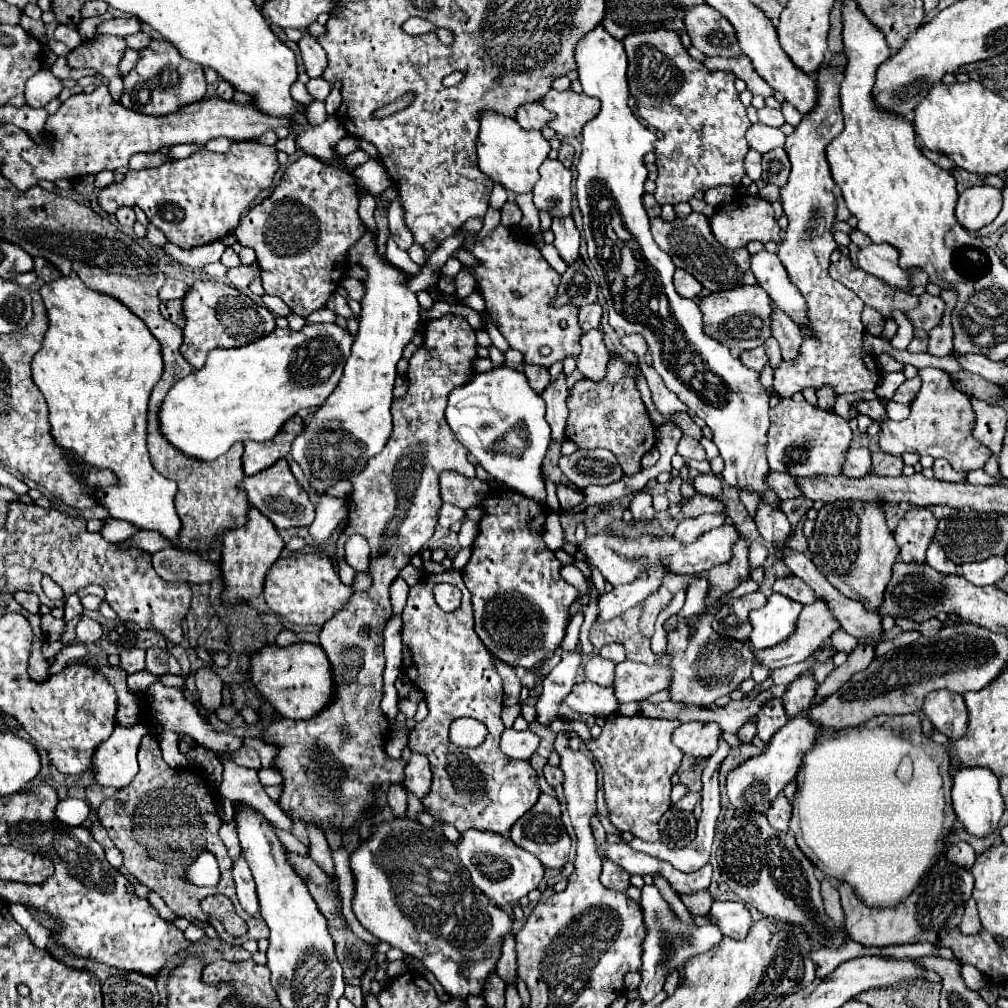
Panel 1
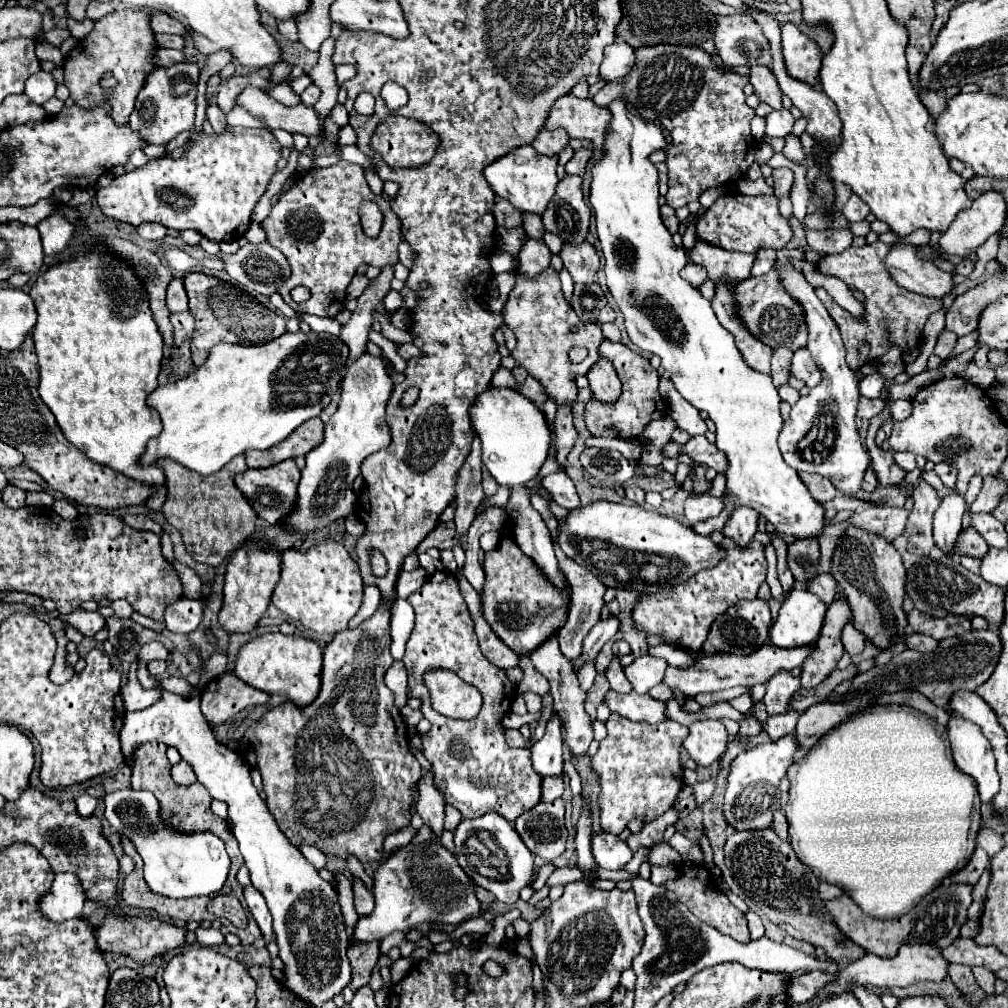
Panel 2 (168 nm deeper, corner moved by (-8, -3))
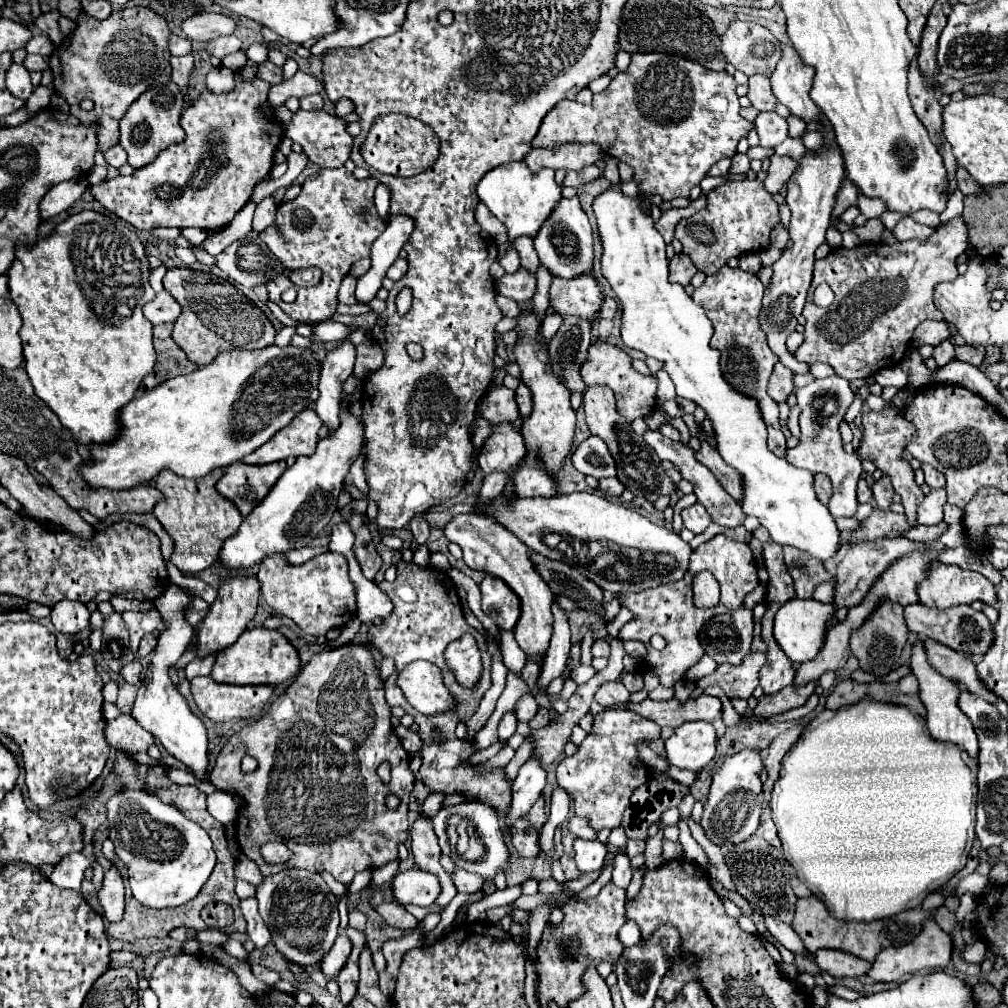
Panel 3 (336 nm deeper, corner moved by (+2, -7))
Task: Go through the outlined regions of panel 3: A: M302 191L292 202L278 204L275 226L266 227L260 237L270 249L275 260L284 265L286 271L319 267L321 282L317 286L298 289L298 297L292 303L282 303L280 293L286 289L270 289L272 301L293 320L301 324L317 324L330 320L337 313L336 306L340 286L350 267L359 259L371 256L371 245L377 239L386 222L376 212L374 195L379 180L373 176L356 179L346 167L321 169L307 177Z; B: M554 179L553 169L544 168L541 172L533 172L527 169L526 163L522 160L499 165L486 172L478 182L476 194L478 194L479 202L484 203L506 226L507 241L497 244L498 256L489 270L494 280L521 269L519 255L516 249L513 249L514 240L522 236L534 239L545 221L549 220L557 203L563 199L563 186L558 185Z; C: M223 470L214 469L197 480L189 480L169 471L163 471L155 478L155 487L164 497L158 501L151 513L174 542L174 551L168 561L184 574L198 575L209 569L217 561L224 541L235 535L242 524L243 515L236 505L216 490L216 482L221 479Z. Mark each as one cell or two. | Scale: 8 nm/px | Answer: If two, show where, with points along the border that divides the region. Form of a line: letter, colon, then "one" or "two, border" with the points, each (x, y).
A: one
B: two, border (512, 248), (499, 261), (506, 273)
C: one

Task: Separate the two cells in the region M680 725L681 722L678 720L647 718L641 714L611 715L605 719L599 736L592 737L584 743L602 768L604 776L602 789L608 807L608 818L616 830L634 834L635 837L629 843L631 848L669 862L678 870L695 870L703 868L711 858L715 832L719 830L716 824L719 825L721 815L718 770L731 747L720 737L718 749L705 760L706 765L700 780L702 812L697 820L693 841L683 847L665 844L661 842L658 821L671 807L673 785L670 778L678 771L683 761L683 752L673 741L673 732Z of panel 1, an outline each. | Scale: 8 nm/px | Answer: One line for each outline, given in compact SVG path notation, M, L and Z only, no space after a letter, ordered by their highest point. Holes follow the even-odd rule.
M641 714L611 715L605 719L599 736L584 741L602 768L608 818L616 830L631 832L648 843L661 841L658 821L671 807L670 778L678 771L684 756L673 741L673 732L680 725L678 720L647 718Z
M722 737L719 738L718 749L710 758L706 761L706 765L703 769L701 775L701 800L700 804L702 806L702 812L697 820L697 829L696 835L693 841L689 842L687 846L676 847L674 844L665 844L665 842L656 841L656 842L645 842L645 840L641 840L638 838L633 838L633 840L629 843L633 850L637 850L639 852L643 852L643 854L649 854L649 856L659 858L659 860L663 860L672 864L674 868L678 870L695 870L703 868L706 864L709 863L711 849L713 848L712 843L715 838L715 832L719 830L719 827L716 827L716 824L719 825L719 815L721 815L721 795L719 789L719 779L718 773L720 770L720 764L722 760L726 758L730 751L730 746L726 743Z

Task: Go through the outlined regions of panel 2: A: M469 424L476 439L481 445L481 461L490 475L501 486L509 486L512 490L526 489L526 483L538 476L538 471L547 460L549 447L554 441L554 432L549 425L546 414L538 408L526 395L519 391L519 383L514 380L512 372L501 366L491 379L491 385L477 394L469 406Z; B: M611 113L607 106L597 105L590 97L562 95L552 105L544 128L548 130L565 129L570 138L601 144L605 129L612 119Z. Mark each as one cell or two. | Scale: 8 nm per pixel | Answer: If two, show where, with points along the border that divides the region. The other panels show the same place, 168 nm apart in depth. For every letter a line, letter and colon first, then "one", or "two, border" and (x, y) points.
A: two, border (491, 383), (493, 386), (518, 388)
B: one

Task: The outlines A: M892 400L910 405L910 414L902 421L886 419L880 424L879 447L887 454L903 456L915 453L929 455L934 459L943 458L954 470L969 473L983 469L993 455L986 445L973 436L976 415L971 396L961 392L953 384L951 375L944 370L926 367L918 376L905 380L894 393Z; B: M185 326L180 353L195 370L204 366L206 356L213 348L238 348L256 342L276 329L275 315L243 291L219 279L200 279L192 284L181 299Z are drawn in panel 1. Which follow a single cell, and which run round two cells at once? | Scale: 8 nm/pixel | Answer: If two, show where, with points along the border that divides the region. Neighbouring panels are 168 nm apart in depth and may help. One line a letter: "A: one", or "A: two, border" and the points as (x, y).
A: two, border (918, 374), (921, 380), (920, 387), (910, 404)
B: one

